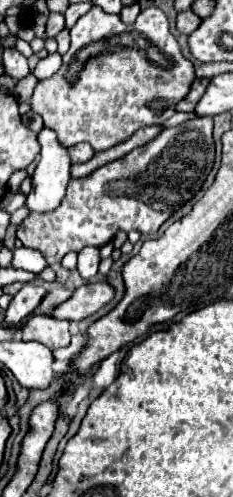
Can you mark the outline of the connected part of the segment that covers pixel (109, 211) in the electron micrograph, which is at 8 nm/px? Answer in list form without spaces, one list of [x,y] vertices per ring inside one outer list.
[[[210,116],[166,128],[146,146],[96,168],[84,178],[70,180],[60,208],[48,214],[30,214],[20,224],[16,236],[26,248],[40,250],[52,266],[70,250],[80,252],[86,246],[100,248],[112,242],[118,232],[138,230],[140,234],[156,234],[178,208],[194,198],[212,164],[214,140]]]

